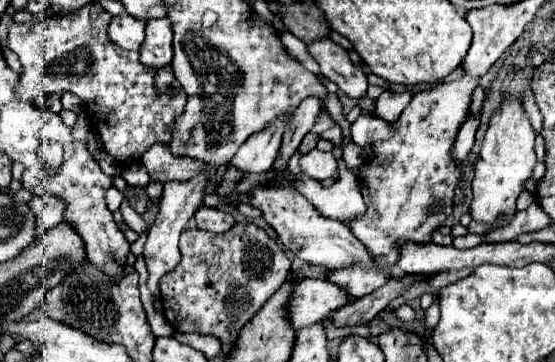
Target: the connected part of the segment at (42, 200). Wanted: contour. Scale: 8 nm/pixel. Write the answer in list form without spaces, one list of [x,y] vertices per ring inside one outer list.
[[[44,192],[42,196],[34,196],[30,200],[32,204],[32,212],[36,214],[36,226],[38,226],[38,238],[52,226],[60,224],[64,220],[64,212],[66,212],[66,204],[62,198]]]

